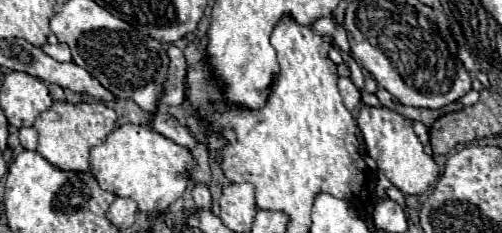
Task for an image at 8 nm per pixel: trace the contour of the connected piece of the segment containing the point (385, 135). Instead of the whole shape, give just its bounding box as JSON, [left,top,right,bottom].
[357,105,439,195]

